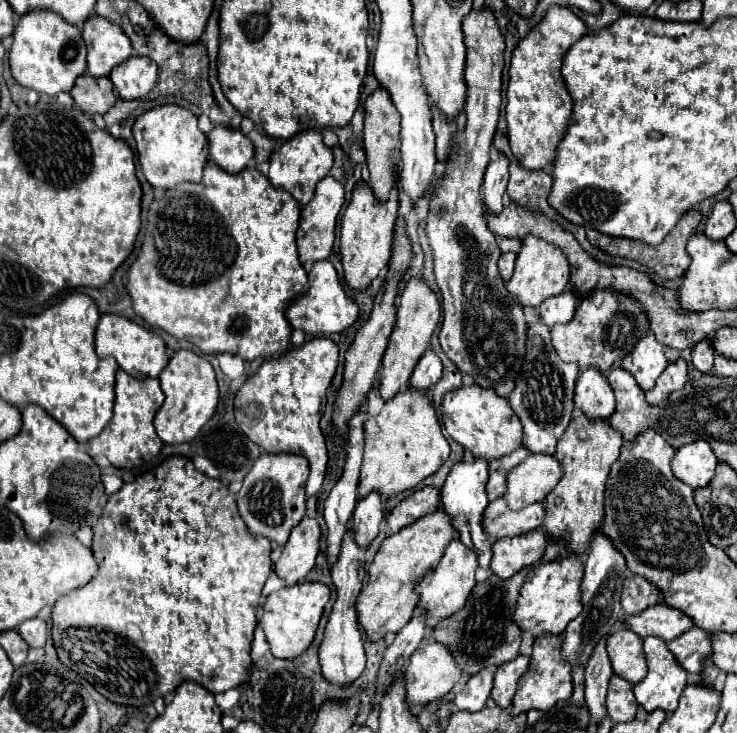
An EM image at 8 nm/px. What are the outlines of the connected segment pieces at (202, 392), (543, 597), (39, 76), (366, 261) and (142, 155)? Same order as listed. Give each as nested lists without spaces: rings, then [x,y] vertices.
[[[179,350],[169,360],[159,380],[165,394],[165,402],[159,408],[159,414],[155,416],[155,428],[159,438],[165,444],[191,442],[199,434],[199,430],[213,418],[215,408],[219,404],[219,390],[213,366],[191,350]]]
[[[567,554],[565,558],[559,558],[549,564],[539,564],[527,574],[527,582],[523,584],[517,608],[515,608],[515,622],[521,626],[521,630],[529,630],[531,634],[543,634],[553,632],[561,634],[567,624],[577,618],[577,614],[583,610],[581,602],[581,582],[583,582],[583,562],[579,554]]]
[[[33,10],[23,14],[15,26],[9,64],[11,74],[21,86],[45,96],[57,96],[59,92],[71,92],[75,80],[87,70],[87,48],[79,28],[65,22],[55,12]]]
[[[359,180],[353,190],[353,198],[341,218],[341,262],[343,262],[345,280],[355,290],[367,288],[371,284],[371,280],[377,278],[391,260],[399,192],[401,192],[401,188],[393,188],[387,202],[379,202],[379,198],[373,194],[371,186],[363,180]]]
[[[177,104],[157,106],[135,120],[133,136],[137,142],[141,170],[153,188],[167,190],[185,182],[201,182],[203,170],[209,162],[209,142],[199,130],[197,116],[193,112]]]

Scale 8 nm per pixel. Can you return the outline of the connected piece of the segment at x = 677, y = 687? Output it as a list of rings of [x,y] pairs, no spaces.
[[[647,636],[645,638],[645,656],[647,656],[649,672],[641,682],[637,682],[633,686],[635,698],[647,712],[651,712],[655,708],[661,708],[669,716],[669,714],[675,712],[675,708],[679,704],[679,696],[681,696],[681,692],[683,692],[683,688],[687,684],[687,672],[679,666],[677,658],[671,654],[671,650],[667,648],[667,642],[663,638],[659,638],[659,636]]]

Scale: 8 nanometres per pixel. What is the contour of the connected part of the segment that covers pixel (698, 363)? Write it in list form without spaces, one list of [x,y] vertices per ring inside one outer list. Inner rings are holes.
[[[703,340],[699,344],[695,344],[693,348],[693,368],[697,368],[699,372],[709,372],[713,368],[713,360],[715,360],[715,350],[711,340]]]

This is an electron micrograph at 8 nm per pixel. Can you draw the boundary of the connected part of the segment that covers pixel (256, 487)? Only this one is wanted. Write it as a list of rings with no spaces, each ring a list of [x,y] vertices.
[[[261,454],[255,466],[243,480],[243,488],[235,496],[241,518],[249,532],[265,536],[275,544],[285,544],[289,532],[305,516],[305,484],[309,476],[309,462],[297,454]]]

